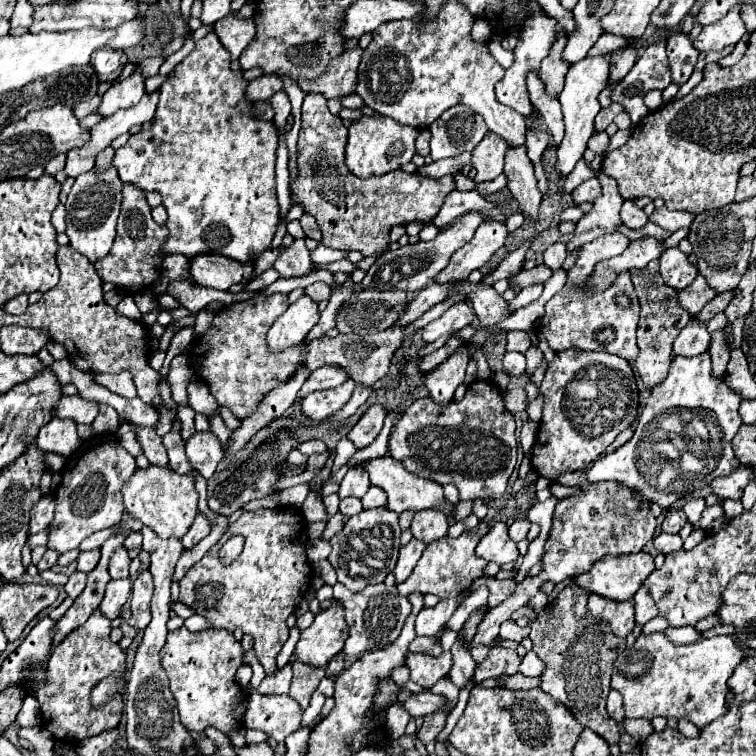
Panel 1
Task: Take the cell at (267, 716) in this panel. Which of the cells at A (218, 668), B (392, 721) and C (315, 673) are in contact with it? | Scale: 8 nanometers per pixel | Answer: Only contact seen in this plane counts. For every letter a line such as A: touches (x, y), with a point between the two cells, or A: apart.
A: touches (244, 710)
B: apart
C: touches (296, 701)

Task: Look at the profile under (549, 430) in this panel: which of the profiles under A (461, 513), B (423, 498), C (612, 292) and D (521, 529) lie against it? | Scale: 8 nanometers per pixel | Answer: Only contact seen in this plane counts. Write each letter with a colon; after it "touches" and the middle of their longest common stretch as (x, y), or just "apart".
A: apart
B: apart
C: touches (598, 350)
D: apart

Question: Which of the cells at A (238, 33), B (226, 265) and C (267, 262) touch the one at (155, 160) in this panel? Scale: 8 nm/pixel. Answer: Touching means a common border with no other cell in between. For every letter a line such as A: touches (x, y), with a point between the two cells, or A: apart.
A: touches (221, 43)
B: touches (220, 254)
C: touches (262, 252)

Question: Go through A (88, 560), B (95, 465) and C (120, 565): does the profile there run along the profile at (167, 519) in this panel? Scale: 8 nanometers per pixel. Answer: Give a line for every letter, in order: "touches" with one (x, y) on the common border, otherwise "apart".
A: apart
B: touches (123, 485)
C: apart

